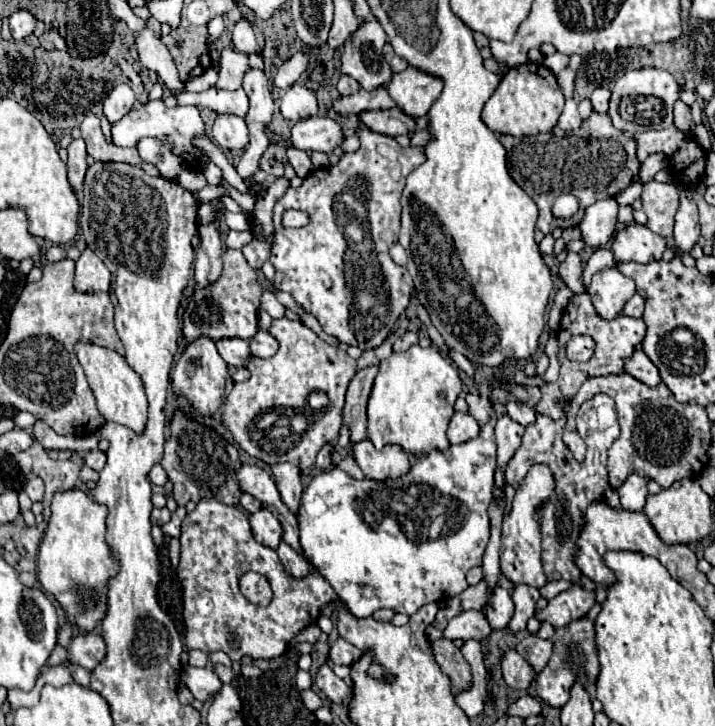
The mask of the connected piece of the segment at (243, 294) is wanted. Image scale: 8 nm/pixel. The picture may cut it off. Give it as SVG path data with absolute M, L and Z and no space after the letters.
M227 249L223 253L223 277L201 291L195 291L185 315L183 315L183 335L185 341L191 341L191 337L201 337L207 333L213 341L223 337L241 337L251 339L257 333L257 311L261 301L261 283L255 269L247 265L247 259L241 251Z

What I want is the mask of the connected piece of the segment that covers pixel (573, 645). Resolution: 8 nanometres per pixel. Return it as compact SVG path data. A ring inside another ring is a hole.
M589 617L577 619L565 627L559 627L553 635L553 655L545 669L537 675L537 695L543 703L551 707L563 707L569 701L569 691L573 683L581 683L585 689L593 687L599 675L599 659L597 659L597 645L595 645L595 623Z

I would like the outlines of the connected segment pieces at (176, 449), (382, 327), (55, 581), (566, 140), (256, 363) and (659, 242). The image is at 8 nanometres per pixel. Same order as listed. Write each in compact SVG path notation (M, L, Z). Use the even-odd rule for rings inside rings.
M181 411L175 415L171 423L171 435L165 443L165 455L161 465L173 483L173 493L179 505L187 505L189 501L199 503L201 499L217 499L225 505L239 503L241 489L235 477L241 469L239 451L213 429L193 423Z
M359 127L355 135L361 141L357 153L343 153L339 163L331 165L331 169L315 169L309 177L303 179L301 187L289 187L287 193L277 201L273 211L275 239L271 249L271 263L275 267L275 287L279 291L291 293L299 305L311 311L319 319L325 333L367 351L379 347L385 341L411 299L413 281L405 267L393 263L389 257L389 247L397 243L399 235L399 197L405 187L405 179L425 161L425 149L409 147L405 151L393 137L375 133L367 127ZM287 209L299 209L309 215L309 223L303 227L303 231L283 229L281 217ZM357 231L361 233L361 241L359 237L353 237ZM351 241L361 243L361 247L357 245L357 249L353 249L355 255L347 255Z
M81 489L55 491L51 517L39 549L39 581L61 603L67 617L81 629L95 629L107 611L107 577L117 565L105 541L107 507Z
M553 127L549 133L541 133L533 137L499 135L499 141L507 151L509 175L539 207L539 219L535 225L537 243L555 227L565 229L565 227L579 225L583 219L583 211L589 205L593 205L597 199L615 197L633 181L633 175L639 173L639 161L635 159L635 153L631 153L631 161L625 161L627 153L615 139L609 139L609 141L607 139L581 139L581 137L563 133L559 127ZM561 193L571 193L579 199L579 211L567 221L561 221L553 217L551 213L553 203Z
M275 319L271 333L279 337L277 355L247 361L251 377L235 383L225 397L223 423L249 457L267 465L289 461L299 465L303 473L311 473L319 449L339 435L345 391L357 373L357 361L347 351L325 343L301 321Z
M627 225L611 241L611 251L615 261L635 261L651 263L661 261L665 251L665 239L657 233L651 233L645 225Z

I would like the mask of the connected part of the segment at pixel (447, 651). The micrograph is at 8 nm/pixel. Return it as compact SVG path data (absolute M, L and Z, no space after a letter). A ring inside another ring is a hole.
M449 639L433 641L431 643L431 649L433 649L433 655L435 655L437 665L451 679L451 689L455 693L461 693L461 691L469 689L469 685L473 683L471 667L465 661L465 657L461 655L461 651Z

